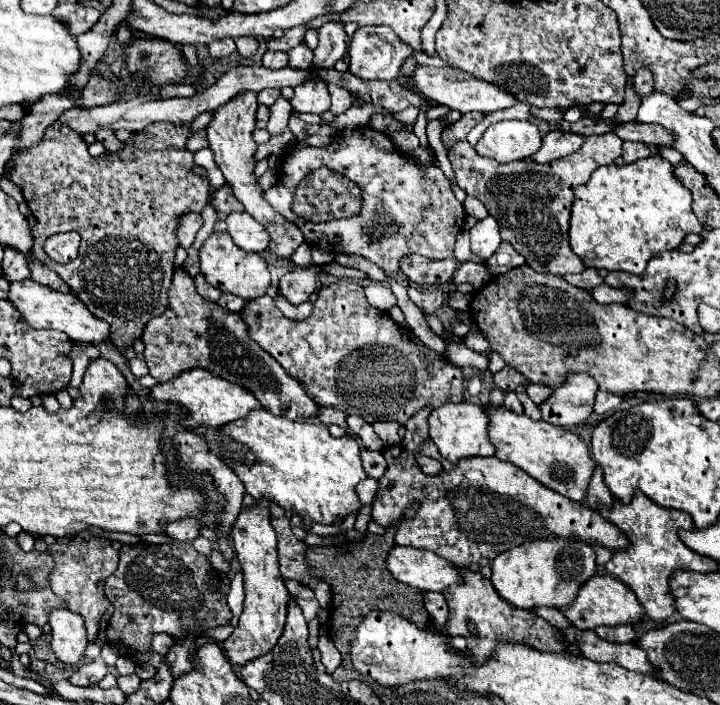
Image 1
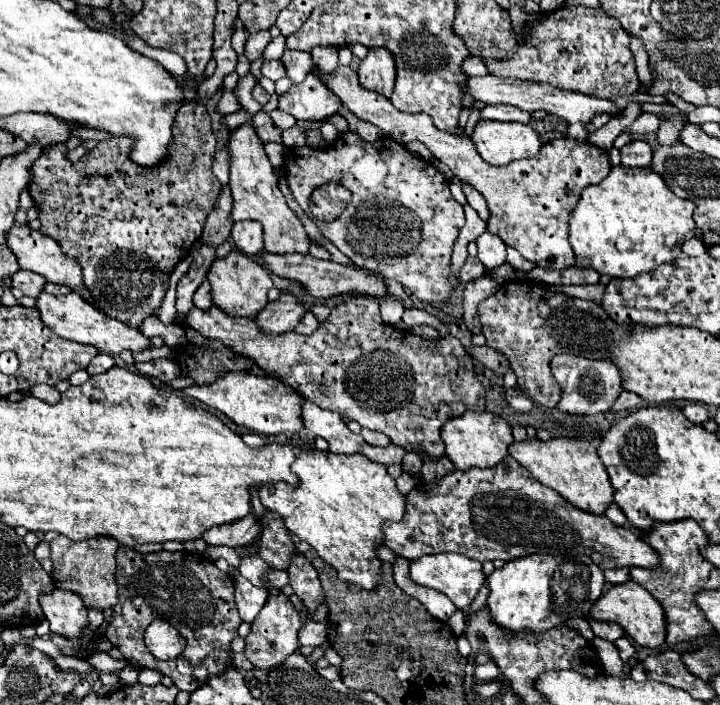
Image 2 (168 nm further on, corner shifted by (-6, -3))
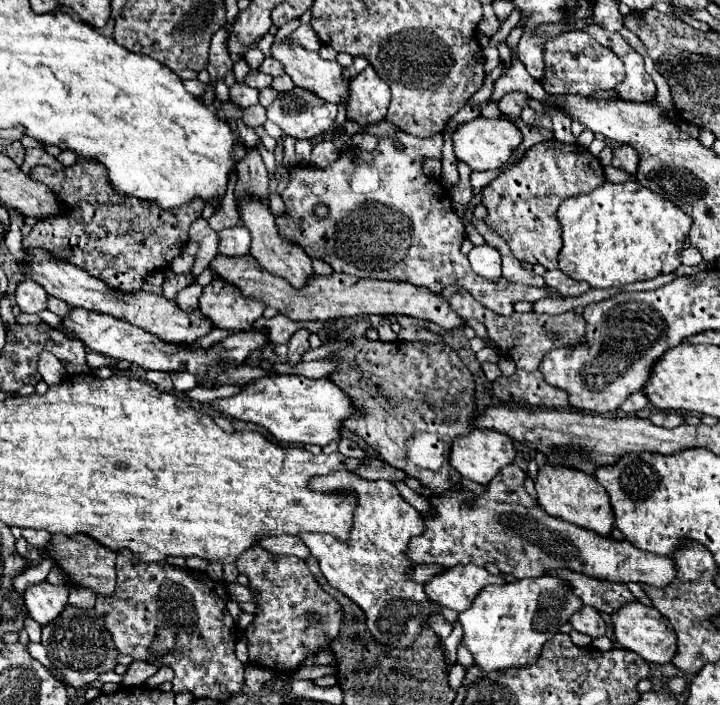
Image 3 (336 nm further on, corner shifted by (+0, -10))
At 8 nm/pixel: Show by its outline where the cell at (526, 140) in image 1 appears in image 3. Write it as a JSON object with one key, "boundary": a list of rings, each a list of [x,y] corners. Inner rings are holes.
{"boundary":[[[478,116],[462,124],[454,132],[452,140],[454,140],[454,154],[458,160],[466,162],[472,170],[494,170],[494,168],[502,168],[512,158],[512,154],[522,144],[522,134],[516,128],[516,124],[510,120],[504,120],[504,118],[488,120],[488,118]]]}

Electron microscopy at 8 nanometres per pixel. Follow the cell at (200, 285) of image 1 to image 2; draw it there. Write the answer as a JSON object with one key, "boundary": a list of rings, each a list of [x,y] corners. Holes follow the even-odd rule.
{"boundary":[[[206,279],[200,287],[198,287],[198,291],[194,293],[194,305],[198,307],[198,309],[208,309],[210,305],[212,305],[212,295],[210,295],[210,281]]]}

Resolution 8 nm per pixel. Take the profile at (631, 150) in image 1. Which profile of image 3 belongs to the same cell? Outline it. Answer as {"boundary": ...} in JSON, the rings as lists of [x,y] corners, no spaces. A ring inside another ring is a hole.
{"boundary":[[[620,146],[620,148],[614,148],[614,158],[612,158],[612,166],[614,168],[620,168],[624,172],[628,172],[630,176],[636,174],[638,170],[638,152],[632,148],[632,146]]]}

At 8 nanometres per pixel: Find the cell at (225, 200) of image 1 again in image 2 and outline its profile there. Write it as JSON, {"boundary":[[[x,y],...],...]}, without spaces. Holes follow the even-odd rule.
{"boundary":[[[196,99],[182,105],[174,125],[170,157],[162,165],[144,169],[132,163],[128,159],[130,145],[132,141],[128,137],[110,137],[84,153],[78,163],[66,159],[68,149],[64,143],[46,147],[32,165],[34,179],[28,189],[40,213],[40,231],[52,237],[64,253],[78,259],[84,283],[92,291],[96,307],[116,319],[146,319],[160,309],[168,289],[168,277],[174,265],[186,255],[182,247],[190,249],[190,245],[198,241],[206,215],[212,211],[222,185],[212,173],[216,137],[210,127],[210,115]]]}

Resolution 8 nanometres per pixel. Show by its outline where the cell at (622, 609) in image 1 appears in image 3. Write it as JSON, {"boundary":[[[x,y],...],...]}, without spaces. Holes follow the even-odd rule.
{"boundary":[[[628,602],[628,604],[622,604],[614,614],[610,614],[610,620],[612,620],[614,636],[618,644],[626,650],[636,652],[646,662],[666,664],[676,654],[676,634],[674,630],[670,630],[668,620],[654,606],[646,606],[640,602]]]}

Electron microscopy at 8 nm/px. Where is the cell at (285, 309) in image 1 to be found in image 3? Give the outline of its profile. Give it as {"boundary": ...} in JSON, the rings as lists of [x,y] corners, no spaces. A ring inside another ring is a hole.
{"boundary":[[[298,330],[298,332],[292,334],[292,338],[288,342],[288,364],[298,364],[300,362],[302,354],[310,348],[308,336],[310,336],[308,330]]]}

